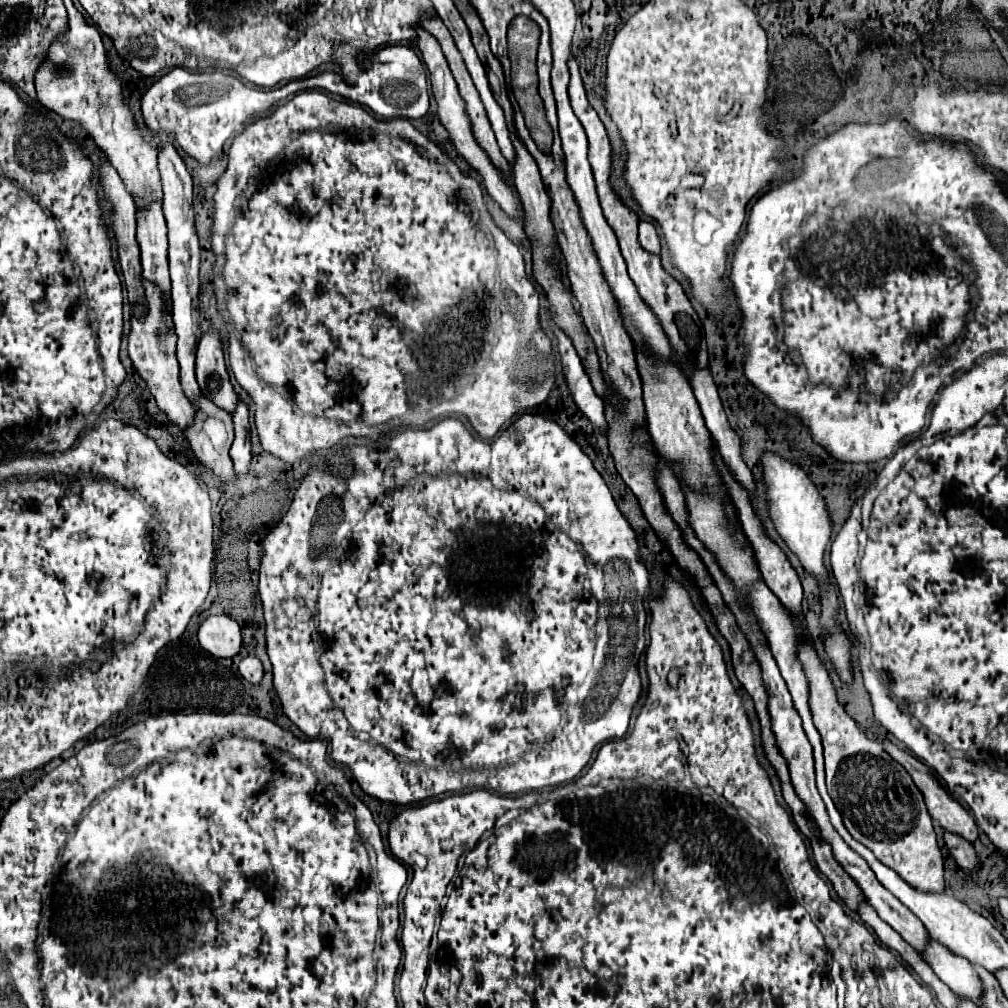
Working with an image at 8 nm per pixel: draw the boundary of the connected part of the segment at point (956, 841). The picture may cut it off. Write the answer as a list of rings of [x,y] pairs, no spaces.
[[[944,832],[944,840],[946,840],[946,846],[952,854],[952,858],[956,860],[956,864],[962,868],[962,870],[974,870],[976,864],[978,864],[978,858],[976,858],[976,852],[974,852],[974,846],[964,840],[962,836],[954,834],[954,832]]]

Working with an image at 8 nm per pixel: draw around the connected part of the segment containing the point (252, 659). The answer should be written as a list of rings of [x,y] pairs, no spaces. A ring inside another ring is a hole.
[[[246,656],[242,658],[240,662],[240,674],[252,682],[252,684],[258,684],[262,680],[262,662],[256,658],[256,656]]]

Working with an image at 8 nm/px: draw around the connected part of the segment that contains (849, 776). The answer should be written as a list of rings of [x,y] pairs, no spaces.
[[[788,612],[788,616],[796,632],[796,658],[808,678],[812,720],[822,736],[828,794],[842,812],[848,832],[868,846],[882,864],[896,870],[910,886],[922,892],[944,890],[944,860],[922,792],[916,788],[910,774],[890,758],[878,742],[868,740],[858,724],[848,716],[836,698],[834,684],[806,626],[792,612]]]

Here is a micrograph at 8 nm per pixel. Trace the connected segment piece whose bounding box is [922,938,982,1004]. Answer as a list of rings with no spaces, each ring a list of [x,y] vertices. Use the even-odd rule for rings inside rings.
[[[930,938],[922,950],[922,958],[932,966],[936,976],[958,996],[966,996],[978,1004],[978,992],[982,992],[978,984],[978,976],[974,976],[972,964],[950,952],[944,944]]]

